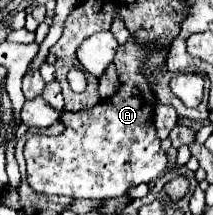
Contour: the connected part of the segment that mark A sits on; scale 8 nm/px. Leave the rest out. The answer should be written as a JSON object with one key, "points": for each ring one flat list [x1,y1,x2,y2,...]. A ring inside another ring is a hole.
{"points":[[130,35,127,43,117,49,117,55,113,61,119,73,119,87,115,95,97,103,91,109,83,109,77,113,61,111,59,119,65,125,65,131,61,135,49,137,49,135,35,133,27,139,23,155,27,161,27,183,33,191,45,193,45,195,67,195,71,199,109,199,109,197,121,197,131,187,139,183,149,183,159,177,159,169,167,167,167,157,161,151,161,139,155,129,157,97,151,89,147,75,143,73,145,69,143,64,150,51,163,53,163,47,155,49,148,44,141,48]]}

